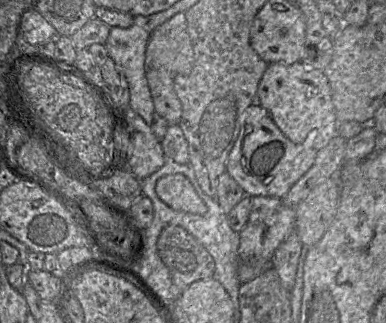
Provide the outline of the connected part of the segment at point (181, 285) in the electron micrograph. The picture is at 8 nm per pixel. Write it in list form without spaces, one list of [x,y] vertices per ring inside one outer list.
[[[178,225],[165,226],[158,237],[156,248],[170,272],[174,302],[191,283],[213,277],[213,257],[184,228]]]

